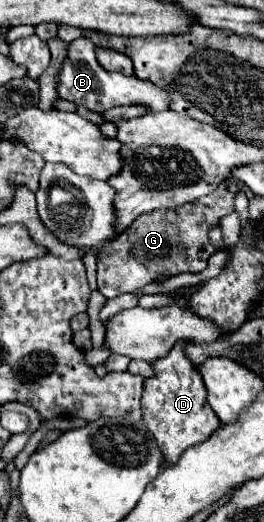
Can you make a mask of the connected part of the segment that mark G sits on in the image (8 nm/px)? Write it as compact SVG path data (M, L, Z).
M233 179L223 181L211 195L185 203L175 209L159 209L137 217L111 245L97 253L97 287L105 297L117 297L121 293L135 293L141 287L157 281L159 275L201 273L207 267L209 257L217 251L209 241L211 225L233 213L233 199L241 191L241 185Z

